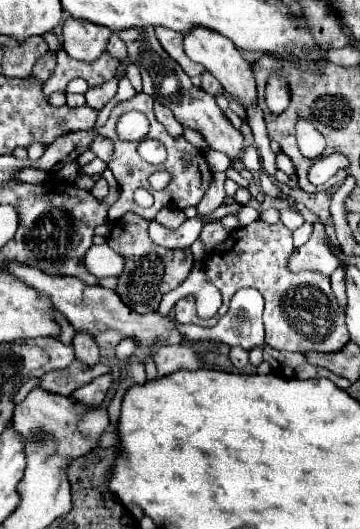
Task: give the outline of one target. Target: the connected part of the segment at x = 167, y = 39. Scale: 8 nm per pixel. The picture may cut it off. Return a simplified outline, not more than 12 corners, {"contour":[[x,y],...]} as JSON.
{"contour":[[167,28],[155,34],[167,54],[189,76],[201,76],[203,66],[191,62],[183,52],[183,34]]}

